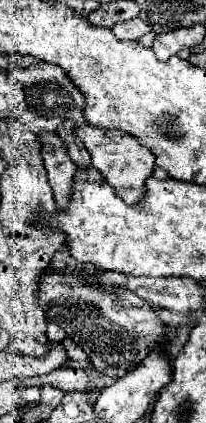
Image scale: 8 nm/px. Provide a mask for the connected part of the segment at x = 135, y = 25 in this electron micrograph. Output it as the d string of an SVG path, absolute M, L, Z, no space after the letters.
M135 17L131 21L125 21L125 23L119 23L113 27L113 33L117 39L123 39L123 41L137 41L141 39L143 35L147 35L151 31L151 27L147 23L143 23L143 19Z

